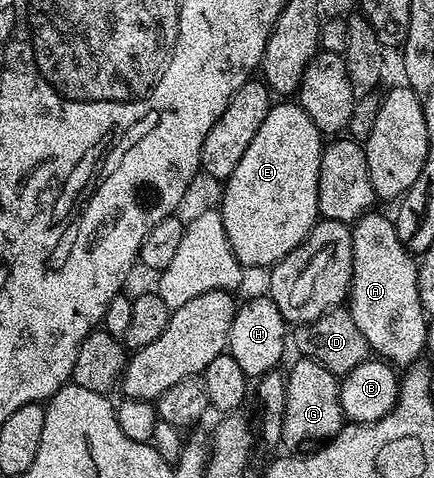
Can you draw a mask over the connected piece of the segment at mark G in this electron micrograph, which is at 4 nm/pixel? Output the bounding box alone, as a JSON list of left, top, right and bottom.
[280,356,347,451]

